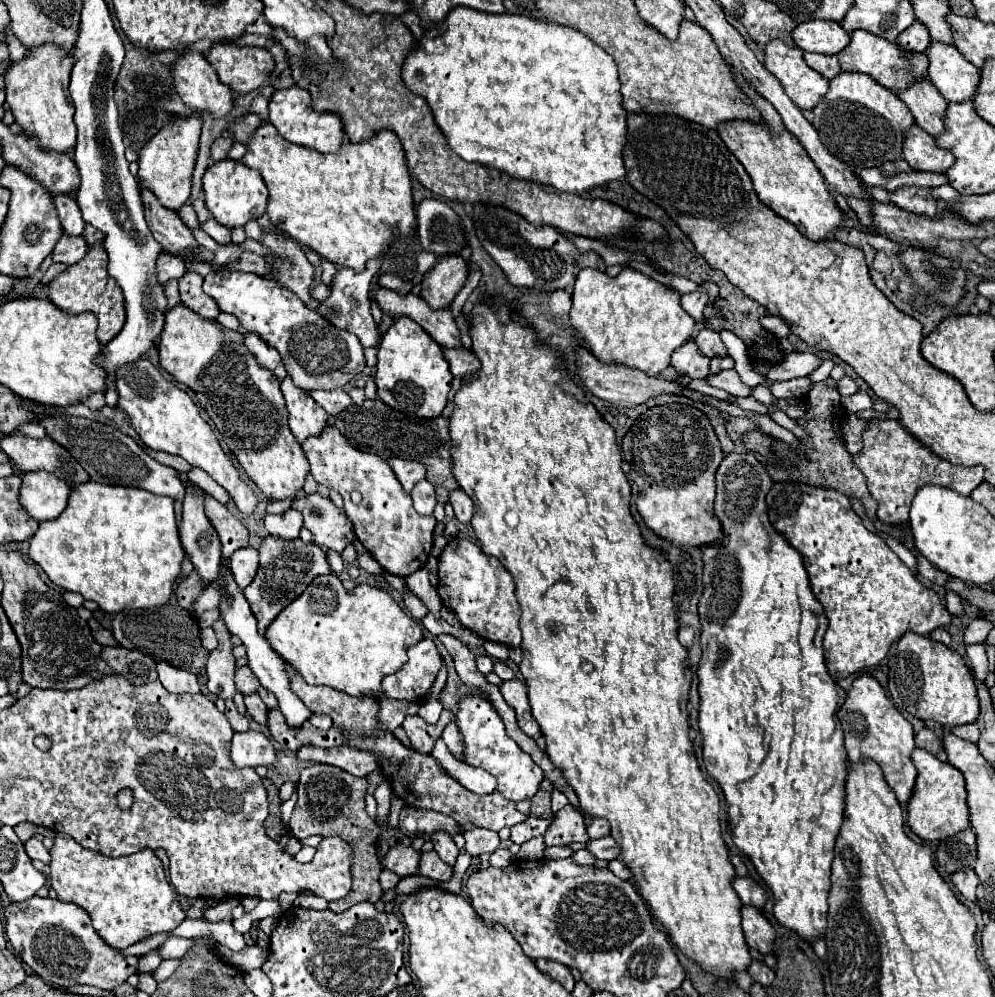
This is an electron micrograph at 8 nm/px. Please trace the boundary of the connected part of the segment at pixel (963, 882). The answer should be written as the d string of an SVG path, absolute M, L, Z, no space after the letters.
M967 870L967 872L957 872L951 876L953 880L953 886L967 898L967 900L977 900L975 896L975 888L979 886L979 880L977 880L977 874L973 870Z

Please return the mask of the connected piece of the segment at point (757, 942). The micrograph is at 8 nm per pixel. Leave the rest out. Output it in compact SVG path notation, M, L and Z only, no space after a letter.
M743 906L743 932L745 940L751 948L757 948L761 954L773 954L775 944L775 928L767 922L767 918L753 906Z

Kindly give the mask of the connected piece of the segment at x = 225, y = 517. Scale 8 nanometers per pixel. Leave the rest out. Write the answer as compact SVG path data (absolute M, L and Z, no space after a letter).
M207 496L205 512L207 512L209 520L213 522L215 530L219 532L225 558L229 558L235 550L239 550L239 548L249 544L249 530L221 502L217 502L215 498Z

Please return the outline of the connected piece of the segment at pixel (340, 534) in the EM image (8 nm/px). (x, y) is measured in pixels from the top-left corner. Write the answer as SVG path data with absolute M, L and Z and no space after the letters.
M319 494L293 500L293 508L305 518L305 528L319 546L343 552L347 542L355 540L351 520L329 500Z

